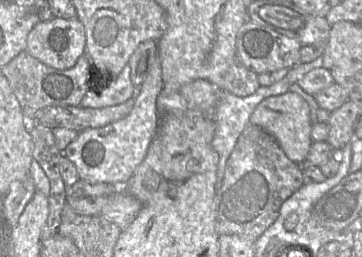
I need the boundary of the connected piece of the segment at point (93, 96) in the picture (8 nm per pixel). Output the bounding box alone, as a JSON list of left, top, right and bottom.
[80,63,137,108]

